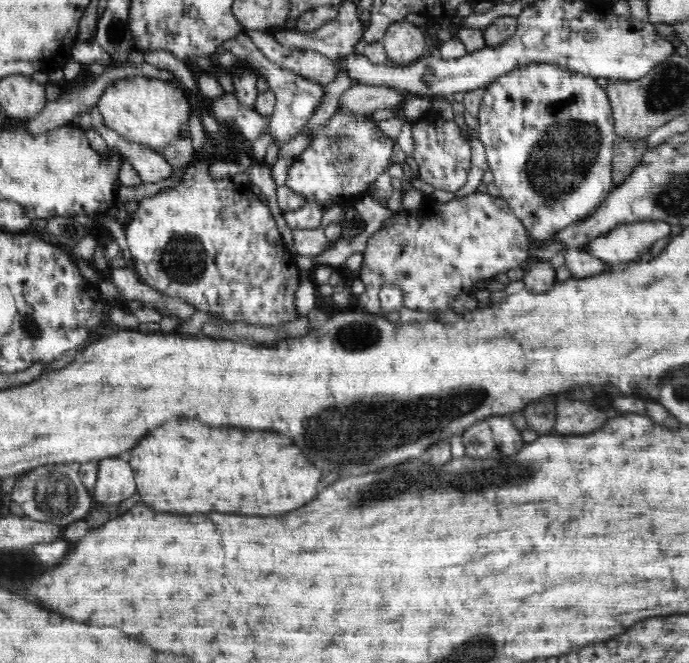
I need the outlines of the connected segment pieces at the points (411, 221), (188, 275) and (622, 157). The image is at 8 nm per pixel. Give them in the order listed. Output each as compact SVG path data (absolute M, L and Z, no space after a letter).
M476 190L463 198L454 198L439 203L428 198L424 204L412 210L402 209L399 213L382 223L379 231L368 240L362 251L363 265L357 278L364 284L362 294L353 295L351 308L358 311L381 313L378 292L384 284L396 284L403 292L403 304L410 310L438 314L450 310L450 302L460 294L476 294L480 280L492 280L500 272L525 264L528 256L528 234L522 221L514 214L508 202L501 197L495 198L488 193Z
M190 108L188 115L193 142L192 161L180 169L180 180L175 186L138 202L139 207L124 225L135 277L160 294L182 298L218 321L276 326L296 320L304 312L294 303L301 283L301 270L295 256L282 241L272 211L262 204L260 196L256 198L256 204L252 204L252 190L245 182L240 184L238 192L234 179L209 175L212 158L205 152L206 131L194 109Z
M615 136L611 162L612 182L615 188L632 174L632 171L642 162L642 157L647 150L646 138L633 140L633 138Z

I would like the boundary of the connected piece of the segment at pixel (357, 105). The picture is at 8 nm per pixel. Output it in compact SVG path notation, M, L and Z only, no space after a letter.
M354 84L352 88L344 92L337 108L366 116L375 110L394 108L394 106L398 106L400 102L405 101L407 98L407 92L391 90L386 86Z

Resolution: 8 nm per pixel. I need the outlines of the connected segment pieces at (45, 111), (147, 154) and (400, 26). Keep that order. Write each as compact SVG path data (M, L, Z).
M144 62L143 64L127 63L122 66L115 66L104 71L102 75L94 77L94 80L92 80L92 82L78 87L74 92L70 94L63 94L58 100L56 100L56 102L46 103L35 114L36 116L34 116L34 118L30 118L30 120L27 120L26 124L22 126L22 130L34 135L40 135L53 130L54 128L65 127L66 125L72 124L74 118L76 118L76 116L80 116L79 114L81 112L95 110L98 98L102 98L104 90L106 90L106 88L108 88L110 84L114 84L116 80L126 80L126 78L134 78L134 76L157 78L162 82L180 84L178 82L178 78L176 78L172 73L166 72L164 70L158 70L158 68L150 66L150 64L147 64L146 62Z
M105 126L98 128L102 137L112 152L120 153L136 169L144 183L156 183L169 179L177 170L172 167L162 152L152 150L149 146L136 144Z
M402 20L392 23L381 41L390 63L406 66L424 57L428 38L422 27Z

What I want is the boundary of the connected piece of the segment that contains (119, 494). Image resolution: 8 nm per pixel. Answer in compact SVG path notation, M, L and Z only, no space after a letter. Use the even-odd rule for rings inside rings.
M126 456L99 460L93 498L100 504L120 504L137 492L132 467Z

